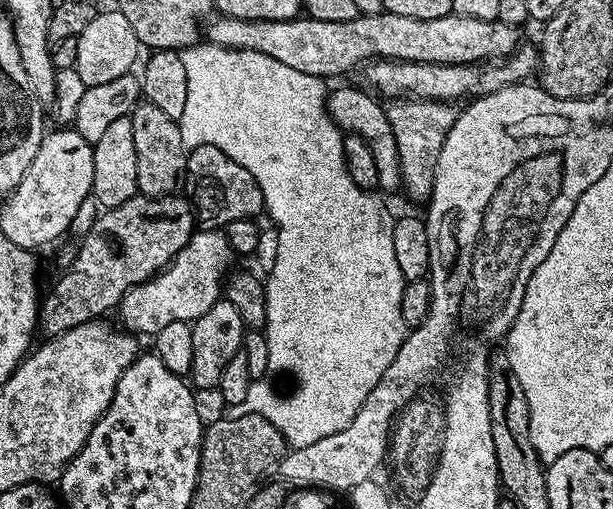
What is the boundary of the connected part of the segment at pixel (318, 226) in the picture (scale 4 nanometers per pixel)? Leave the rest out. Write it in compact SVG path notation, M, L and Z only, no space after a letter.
M197 42L191 48L183 49L180 57L186 66L186 110L182 110L182 118L178 123L185 148L191 150L207 144L218 146L218 150L234 158L238 166L246 166L246 170L254 174L254 182L258 182L262 190L264 212L272 219L269 221L278 232L278 254L274 258L274 270L267 273L264 286L266 306L262 331L270 346L268 375L263 376L261 380L253 380L246 394L246 402L227 405L226 412L234 418L242 418L242 414L251 412L258 414L278 426L278 430L288 442L289 449L305 448L350 426L354 414L358 414L358 410L368 401L370 390L378 386L378 378L386 374L386 366L394 362L394 354L398 354L404 341L406 325L402 318L402 290L406 281L402 270L398 270L398 258L394 258L394 216L388 213L387 206L379 200L381 197L375 191L360 188L354 182L354 178L350 178L344 157L345 133L332 121L332 116L328 112L329 89L324 88L325 81L321 77L284 66L282 62L266 54L251 52L248 49L219 48L209 42Z

